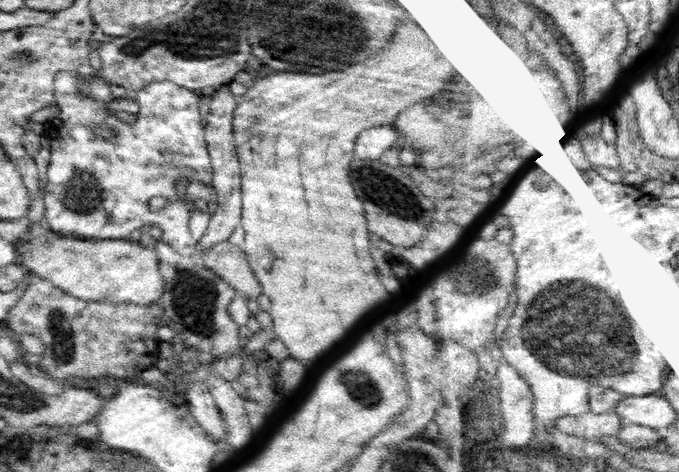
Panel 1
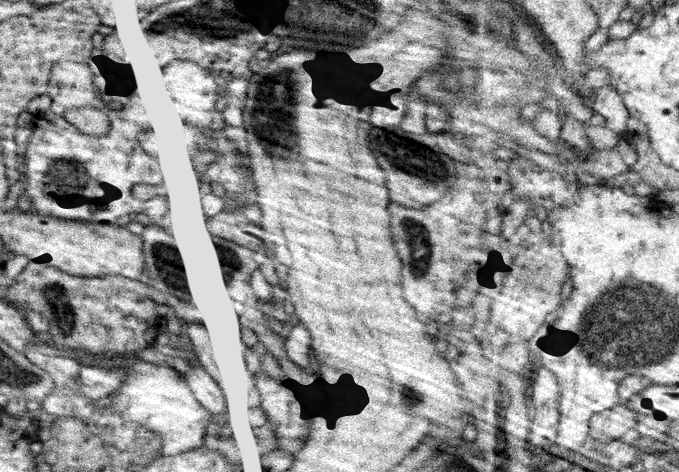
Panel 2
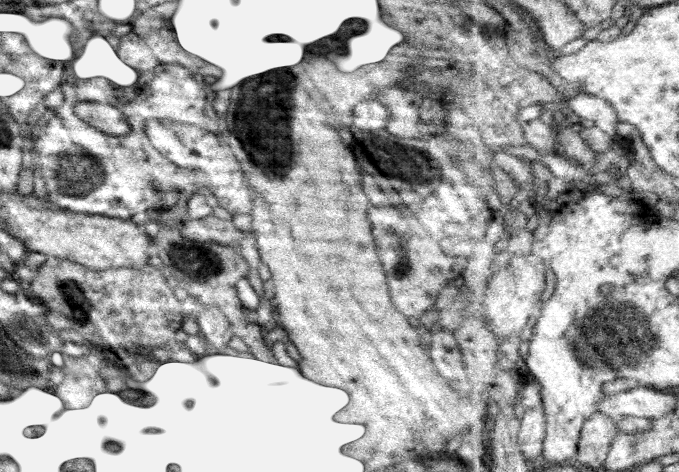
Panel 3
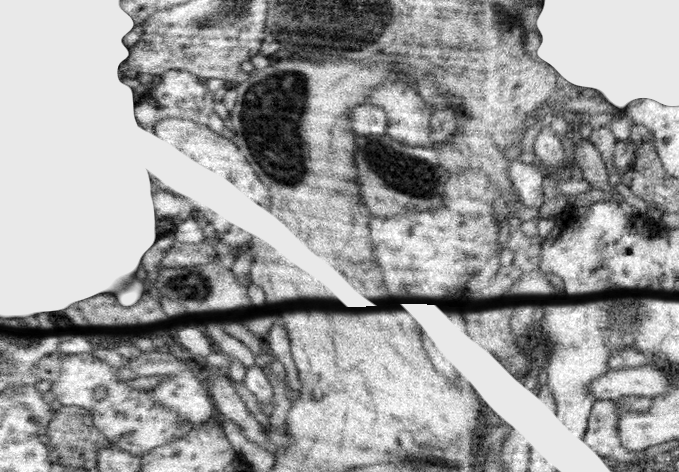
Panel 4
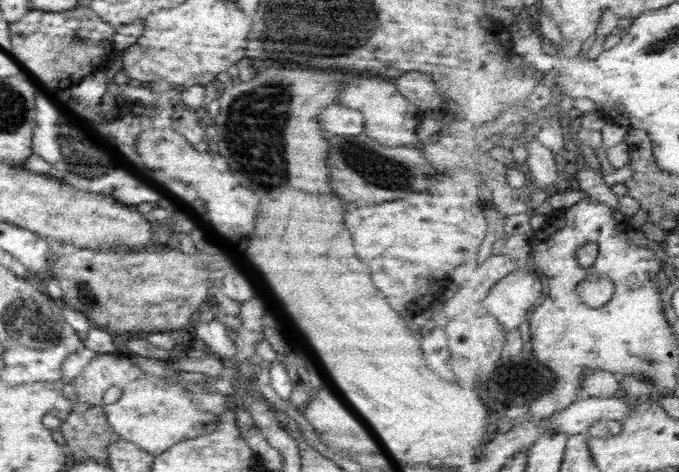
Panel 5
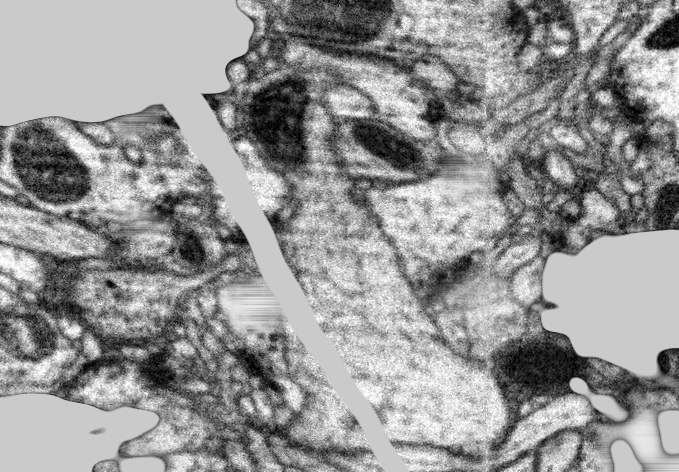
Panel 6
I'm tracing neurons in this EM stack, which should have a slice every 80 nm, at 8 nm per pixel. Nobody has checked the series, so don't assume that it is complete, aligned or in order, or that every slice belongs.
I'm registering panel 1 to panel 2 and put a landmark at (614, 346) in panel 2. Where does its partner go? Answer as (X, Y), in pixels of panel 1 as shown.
(569, 354)

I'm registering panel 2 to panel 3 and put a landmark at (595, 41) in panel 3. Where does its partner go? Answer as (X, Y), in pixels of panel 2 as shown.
(610, 36)

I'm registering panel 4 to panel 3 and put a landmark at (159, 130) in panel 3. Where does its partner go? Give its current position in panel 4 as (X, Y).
(168, 131)

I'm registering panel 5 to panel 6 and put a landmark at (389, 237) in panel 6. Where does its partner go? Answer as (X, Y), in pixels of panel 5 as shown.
(364, 255)

